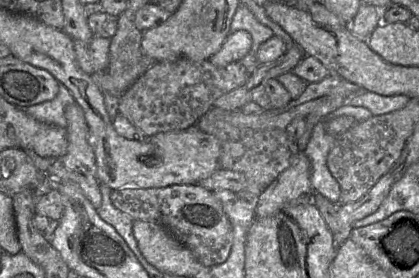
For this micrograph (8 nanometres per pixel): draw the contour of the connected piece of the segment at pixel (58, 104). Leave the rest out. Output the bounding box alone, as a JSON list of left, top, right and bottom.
[21,83,74,129]

